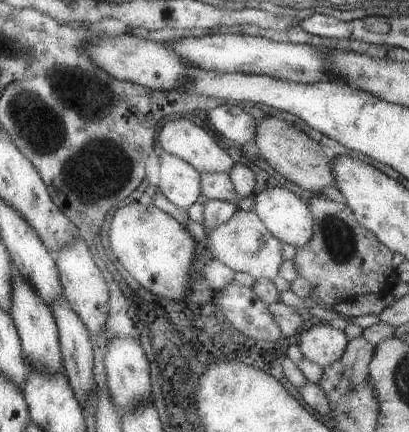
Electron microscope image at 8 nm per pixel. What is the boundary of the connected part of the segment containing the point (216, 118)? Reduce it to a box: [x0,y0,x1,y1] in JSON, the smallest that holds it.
[203,105,255,146]

